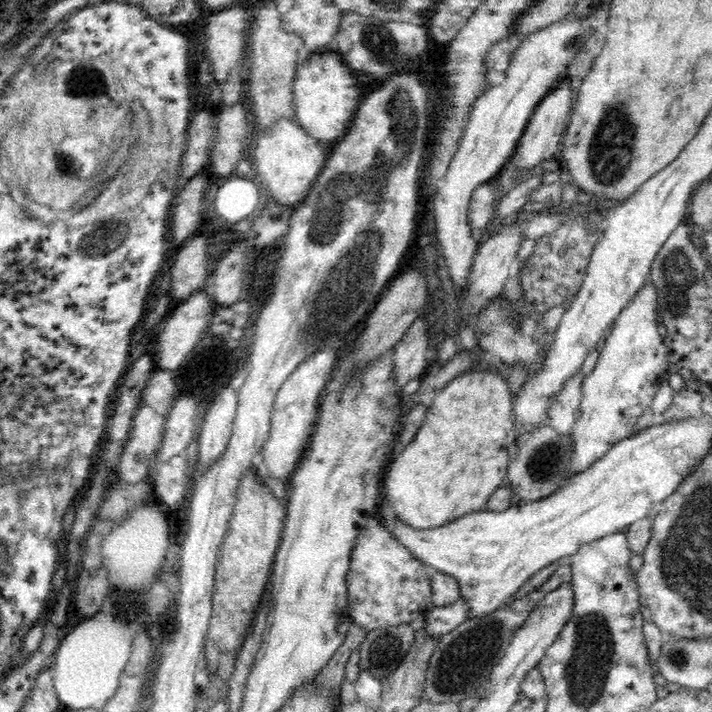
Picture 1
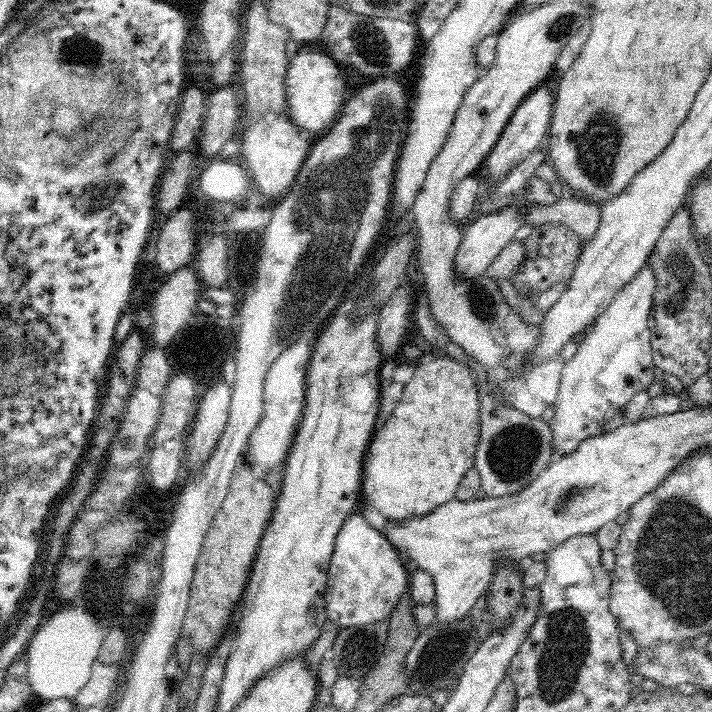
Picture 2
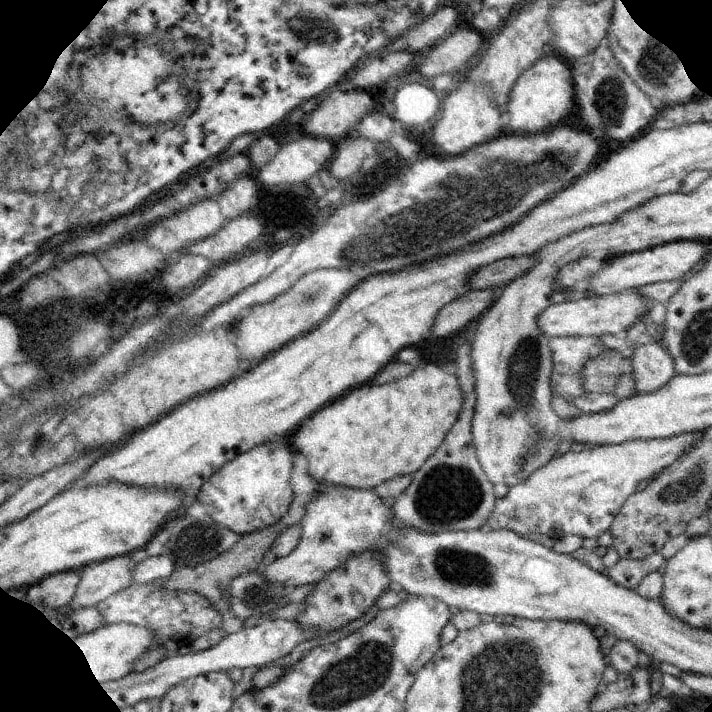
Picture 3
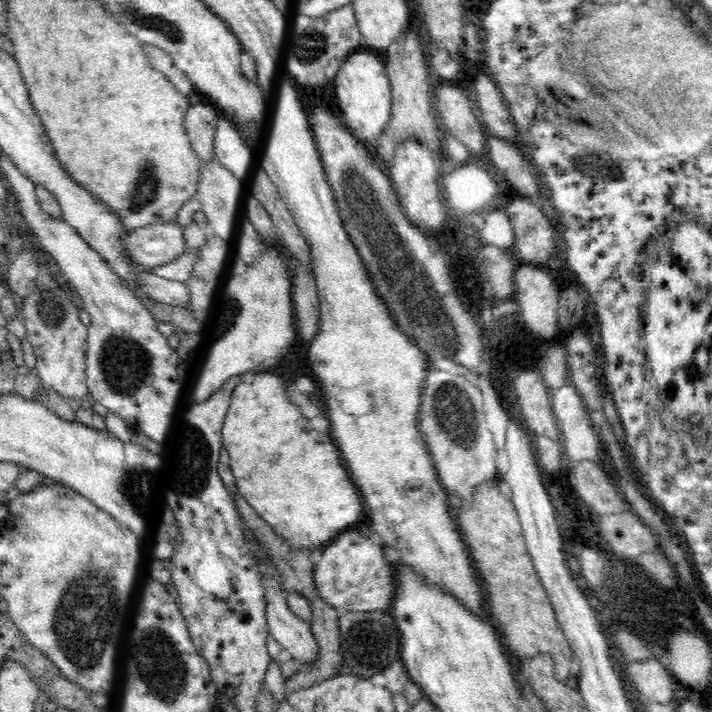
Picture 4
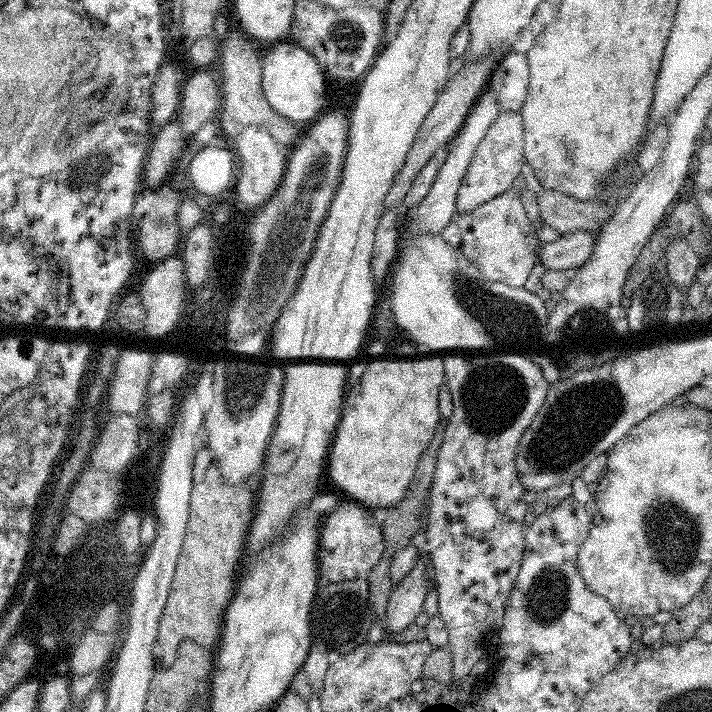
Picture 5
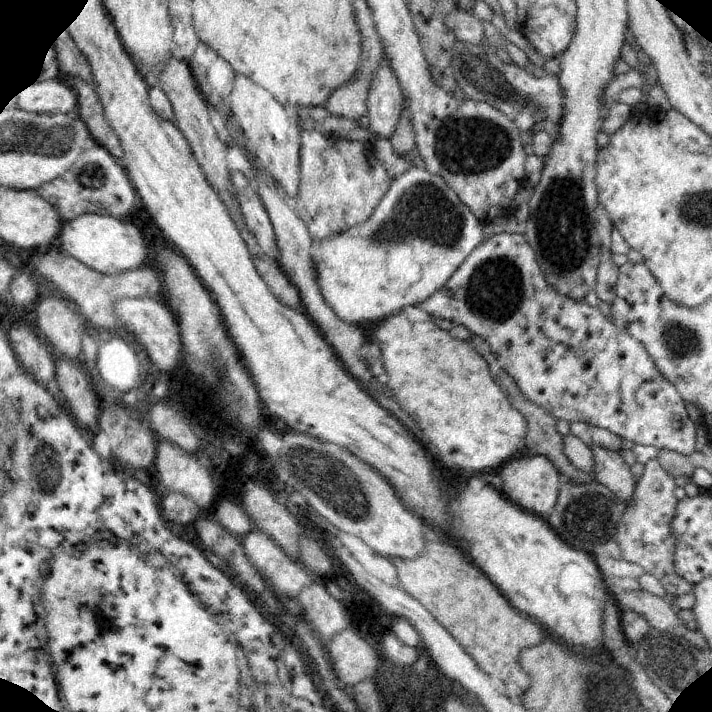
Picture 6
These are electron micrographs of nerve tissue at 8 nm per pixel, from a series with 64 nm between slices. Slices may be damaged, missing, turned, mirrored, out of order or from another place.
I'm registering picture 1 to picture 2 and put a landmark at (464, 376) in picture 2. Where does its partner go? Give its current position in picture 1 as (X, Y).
(495, 390)

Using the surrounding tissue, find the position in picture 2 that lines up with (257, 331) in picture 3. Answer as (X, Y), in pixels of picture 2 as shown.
(264, 457)

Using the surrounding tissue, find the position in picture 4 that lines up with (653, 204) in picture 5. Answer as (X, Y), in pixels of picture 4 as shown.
(48, 235)

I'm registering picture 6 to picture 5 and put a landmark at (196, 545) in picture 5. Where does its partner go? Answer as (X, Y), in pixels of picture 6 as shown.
(444, 606)

